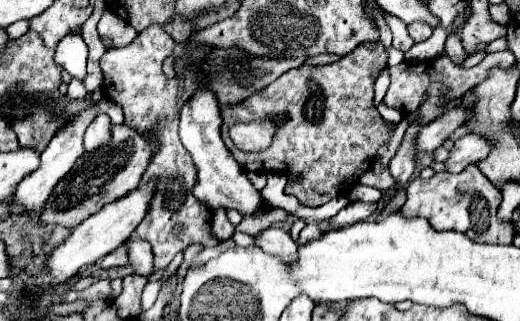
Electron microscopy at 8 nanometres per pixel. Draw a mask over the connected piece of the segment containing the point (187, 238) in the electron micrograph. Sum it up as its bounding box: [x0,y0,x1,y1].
[100,25,306,273]

